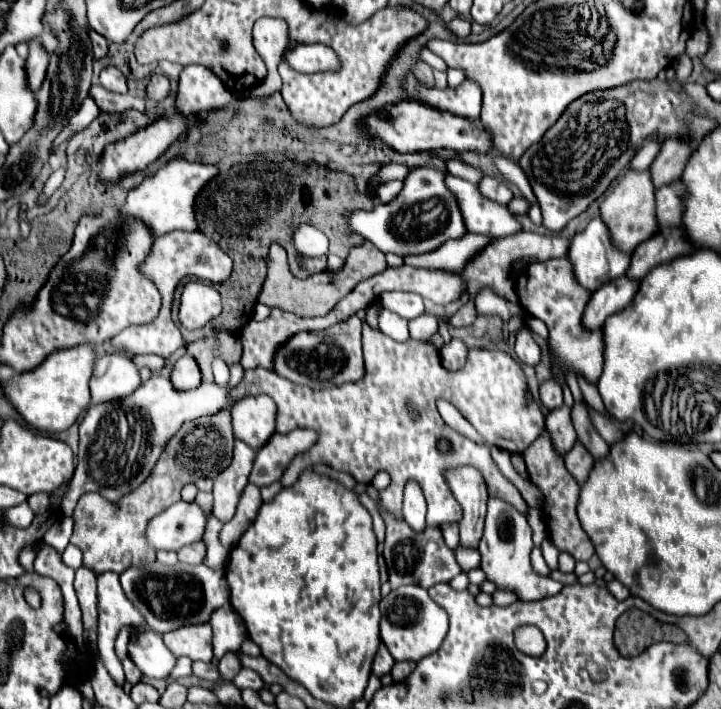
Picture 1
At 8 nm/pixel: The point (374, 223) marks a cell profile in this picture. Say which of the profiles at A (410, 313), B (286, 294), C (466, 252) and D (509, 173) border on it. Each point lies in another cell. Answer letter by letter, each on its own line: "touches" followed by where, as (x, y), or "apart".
A: apart
B: touches (375, 246)
C: touches (437, 248)
D: apart

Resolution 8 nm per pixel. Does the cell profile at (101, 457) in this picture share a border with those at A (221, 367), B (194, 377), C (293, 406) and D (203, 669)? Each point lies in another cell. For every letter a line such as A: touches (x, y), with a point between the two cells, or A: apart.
A: touches (228, 380)
B: touches (183, 390)
C: touches (231, 391)
D: apart

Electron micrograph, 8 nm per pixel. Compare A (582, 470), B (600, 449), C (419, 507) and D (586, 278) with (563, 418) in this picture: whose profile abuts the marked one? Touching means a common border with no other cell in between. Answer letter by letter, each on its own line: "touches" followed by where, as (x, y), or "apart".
A: touches (571, 448)
B: touches (573, 424)
C: apart
D: apart

